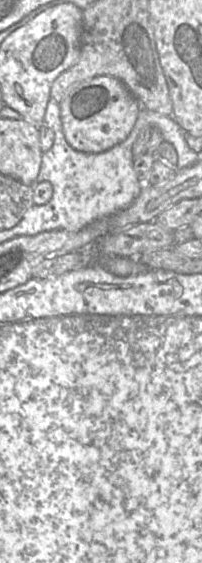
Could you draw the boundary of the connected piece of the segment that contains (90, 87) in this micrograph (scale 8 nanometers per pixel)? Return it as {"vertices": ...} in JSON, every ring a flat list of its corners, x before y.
{"vertices":[[97,76,75,86,59,103,68,144,85,153,101,153,124,141,142,108,128,88,112,76]]}

